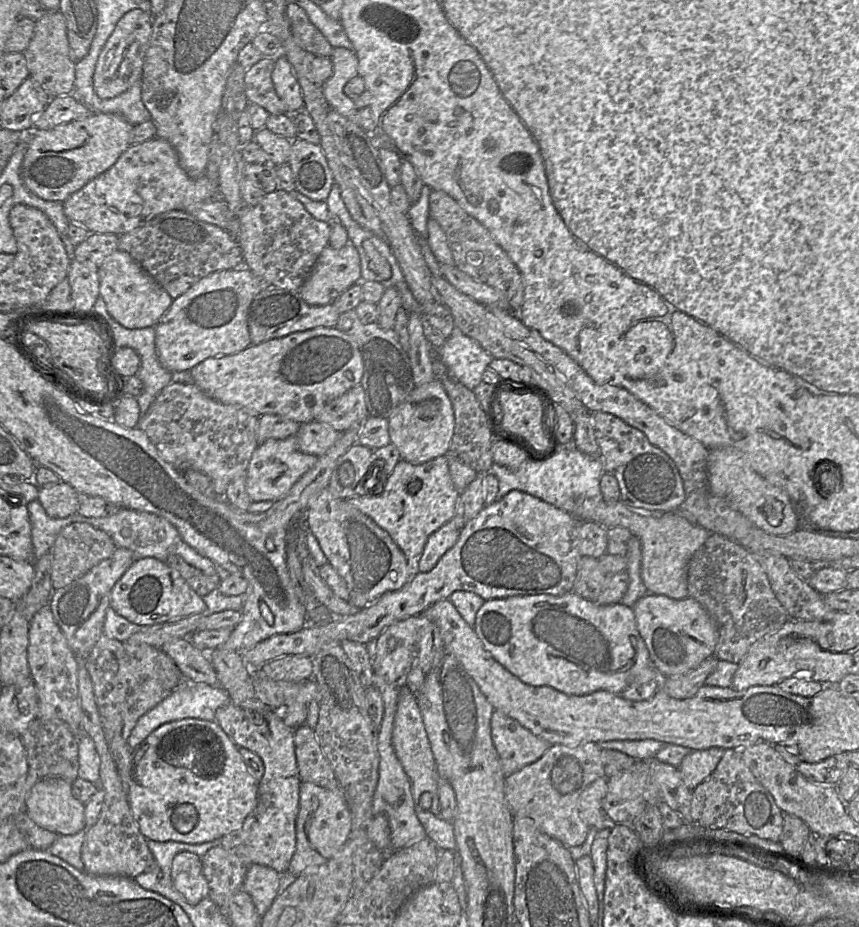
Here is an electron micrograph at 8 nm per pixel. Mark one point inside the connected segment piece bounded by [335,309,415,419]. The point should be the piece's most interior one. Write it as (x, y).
(387, 379)

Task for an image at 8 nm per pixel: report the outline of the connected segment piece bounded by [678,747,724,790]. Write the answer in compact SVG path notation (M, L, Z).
M711 747L705 750L692 750L687 754L678 767L685 785L694 790L716 769L723 753L722 748Z

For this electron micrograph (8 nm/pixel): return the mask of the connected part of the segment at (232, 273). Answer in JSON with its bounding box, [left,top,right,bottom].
[155,268,271,372]

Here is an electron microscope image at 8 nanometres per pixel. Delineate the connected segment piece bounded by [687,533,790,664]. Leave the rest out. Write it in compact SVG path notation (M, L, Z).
M709 534L687 567L688 596L698 601L712 618L718 640L713 656L740 663L758 639L780 629L790 618L776 598L768 576L754 555L719 534Z

